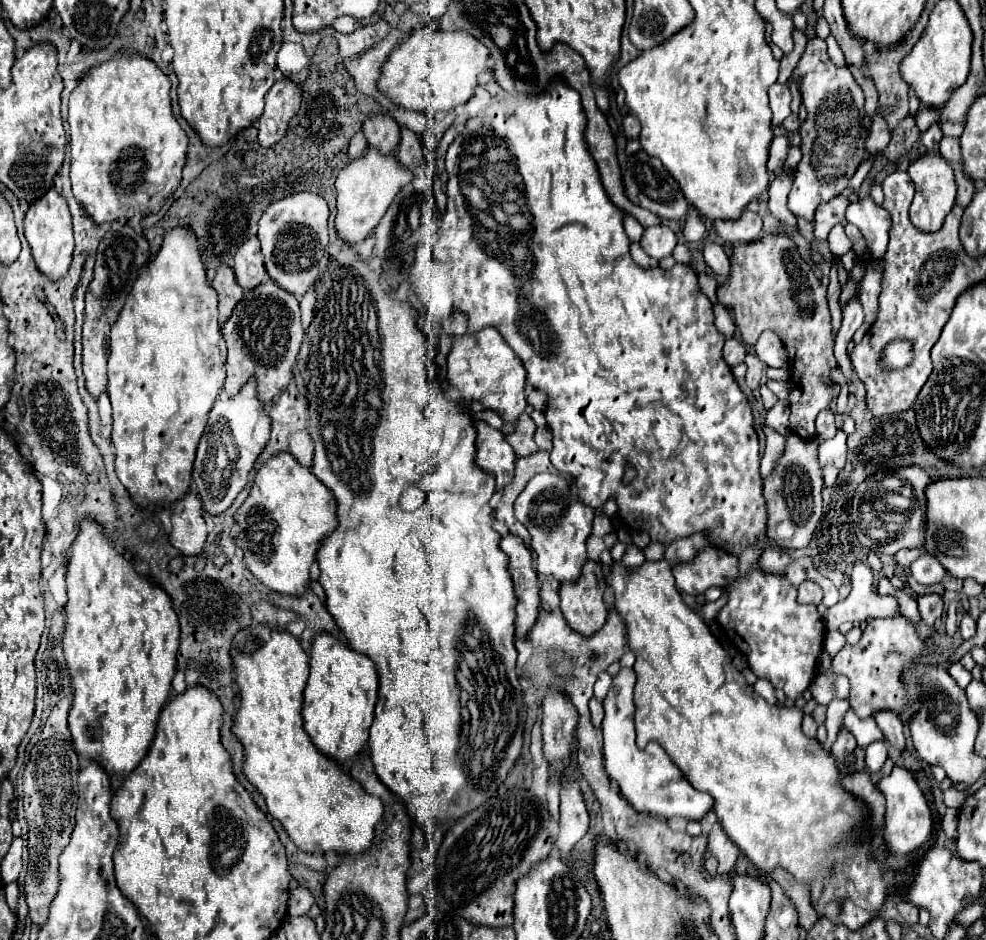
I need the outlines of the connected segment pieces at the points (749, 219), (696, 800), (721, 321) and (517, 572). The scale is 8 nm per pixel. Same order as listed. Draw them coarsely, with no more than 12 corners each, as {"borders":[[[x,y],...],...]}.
{"borders":[[[745,210],[735,222],[715,222],[729,244],[755,242],[763,228],[761,216]],[[635,670],[603,700],[603,760],[645,814],[701,820],[713,798],[659,744],[635,744]],[[715,304],[715,326],[733,338],[735,324],[723,304]],[[501,538],[515,588],[515,636],[539,620],[539,582],[521,538]]]}

